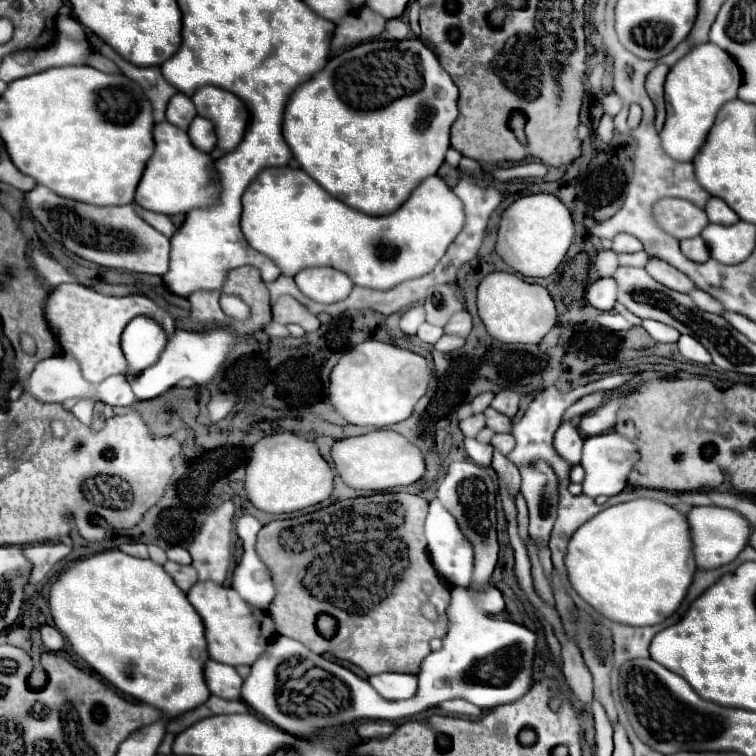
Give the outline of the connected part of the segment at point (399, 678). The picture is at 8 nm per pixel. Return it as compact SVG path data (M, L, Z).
M378 674L370 676L368 682L372 688L386 700L404 700L412 698L418 688L418 678L414 674Z

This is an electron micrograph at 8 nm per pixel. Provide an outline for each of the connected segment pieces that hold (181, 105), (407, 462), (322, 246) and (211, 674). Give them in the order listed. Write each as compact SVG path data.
M178 92L178 94L174 94L174 96L170 98L168 110L166 110L168 122L172 122L172 124L176 124L178 128L184 128L184 130L186 130L186 128L190 126L190 122L194 120L194 116L196 116L196 106L194 106L194 102L190 100L190 96Z
M374 430L356 438L338 440L332 448L332 458L336 472L348 486L374 492L390 490L396 486L410 486L418 482L426 470L424 454L420 452L420 448L394 430Z
M290 166L268 168L246 188L242 196L242 232L248 244L266 254L276 262L276 266L286 276L296 276L296 272L312 266L332 266L348 272L356 286L388 290L406 280L430 274L438 260L446 254L448 246L454 242L464 226L464 206L460 198L450 190L450 186L438 176L428 176L402 204L396 212L388 216L368 216L344 202L332 198L316 180L312 180L304 170L294 170Z
M210 660L206 664L206 684L214 696L220 696L224 700L240 700L240 688L244 680L236 672L234 666L226 666L220 662Z

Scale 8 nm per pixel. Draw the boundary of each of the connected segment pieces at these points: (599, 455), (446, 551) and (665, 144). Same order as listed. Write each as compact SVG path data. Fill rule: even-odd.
M608 432L608 434L586 438L584 454L582 454L582 462L580 462L586 470L586 478L582 482L582 488L584 488L582 492L590 498L596 498L600 494L614 496L614 494L622 492L628 484L628 474L638 460L640 460L640 454L638 454L636 444L618 432Z
M440 500L430 502L430 512L426 518L426 538L428 538L428 550L432 556L432 562L436 564L436 570L440 576L446 578L452 586L470 586L472 570L474 570L474 550L470 540L462 534L460 526L456 524L456 518L440 504Z
M710 42L694 46L684 58L680 58L672 70L668 72L664 90L666 90L666 104L668 116L664 130L660 132L662 148L680 162L692 162L694 156L700 152L702 144L712 130L718 110L738 98L738 88L742 84L742 74L738 64L722 50L712 46Z

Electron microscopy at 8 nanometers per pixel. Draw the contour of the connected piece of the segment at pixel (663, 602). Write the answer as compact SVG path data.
M652 498L610 506L574 532L566 568L574 590L600 614L628 626L652 626L672 616L692 584L696 562L686 514Z

